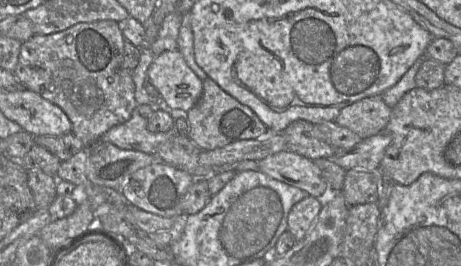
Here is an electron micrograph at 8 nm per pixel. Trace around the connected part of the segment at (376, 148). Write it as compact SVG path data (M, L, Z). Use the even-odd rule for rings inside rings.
M382 131L374 136L362 139L352 148L338 149L328 159L346 171L351 169L378 171L380 162L391 141L391 135Z

